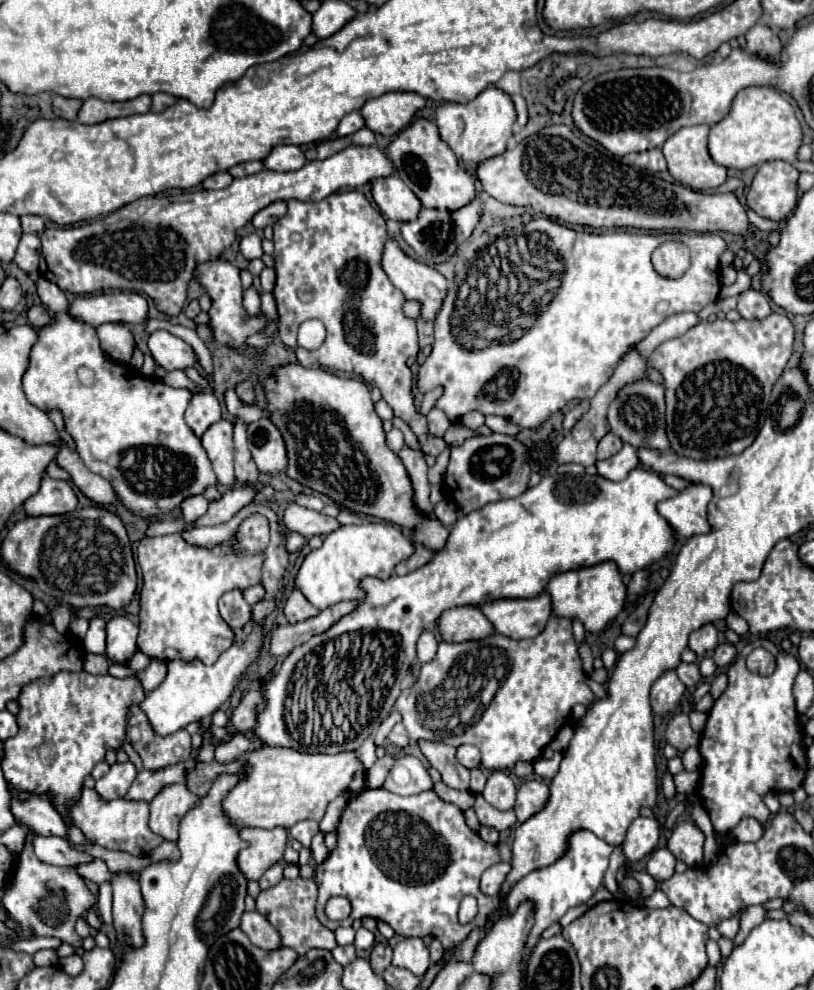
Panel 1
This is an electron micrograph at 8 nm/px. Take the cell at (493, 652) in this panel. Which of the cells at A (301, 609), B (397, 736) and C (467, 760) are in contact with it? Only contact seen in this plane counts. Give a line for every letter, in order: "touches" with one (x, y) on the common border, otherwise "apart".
A: apart
B: touches (407, 731)
C: touches (478, 750)

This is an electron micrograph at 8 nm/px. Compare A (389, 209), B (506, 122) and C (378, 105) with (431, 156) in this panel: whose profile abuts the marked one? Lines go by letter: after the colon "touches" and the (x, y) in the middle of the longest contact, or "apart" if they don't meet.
A: touches (410, 189)
B: touches (450, 148)
C: touches (406, 127)

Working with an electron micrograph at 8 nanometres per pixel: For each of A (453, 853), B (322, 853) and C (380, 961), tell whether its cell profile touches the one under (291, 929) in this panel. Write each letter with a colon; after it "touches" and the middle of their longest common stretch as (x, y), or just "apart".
A: touches (315, 908)
B: apart
C: apart

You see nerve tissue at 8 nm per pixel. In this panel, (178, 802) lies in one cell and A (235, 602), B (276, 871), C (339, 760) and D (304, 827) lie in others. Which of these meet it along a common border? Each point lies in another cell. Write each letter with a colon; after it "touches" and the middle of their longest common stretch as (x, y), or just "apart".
A: apart
B: apart
C: touches (191, 790)
D: apart

